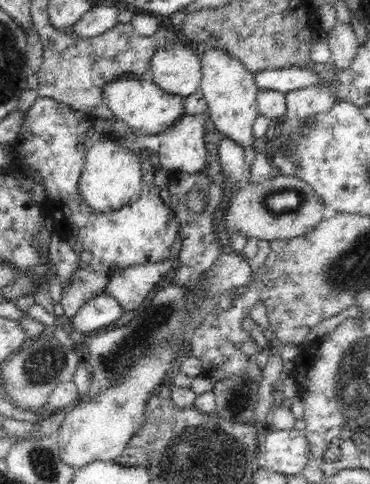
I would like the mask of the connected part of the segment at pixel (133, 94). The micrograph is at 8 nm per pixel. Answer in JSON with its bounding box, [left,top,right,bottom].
[102,75,185,134]

